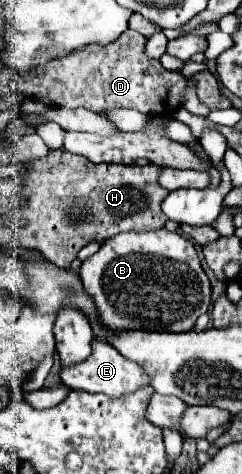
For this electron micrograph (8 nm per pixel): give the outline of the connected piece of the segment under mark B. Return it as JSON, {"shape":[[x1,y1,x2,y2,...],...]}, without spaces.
{"shape":[[165,228,151,232,123,232,105,240,97,254,87,258,79,270,85,292,95,300,99,322,113,332,155,330,155,332,189,332,195,320,211,305,212,286,201,268,197,250,191,240]]}

